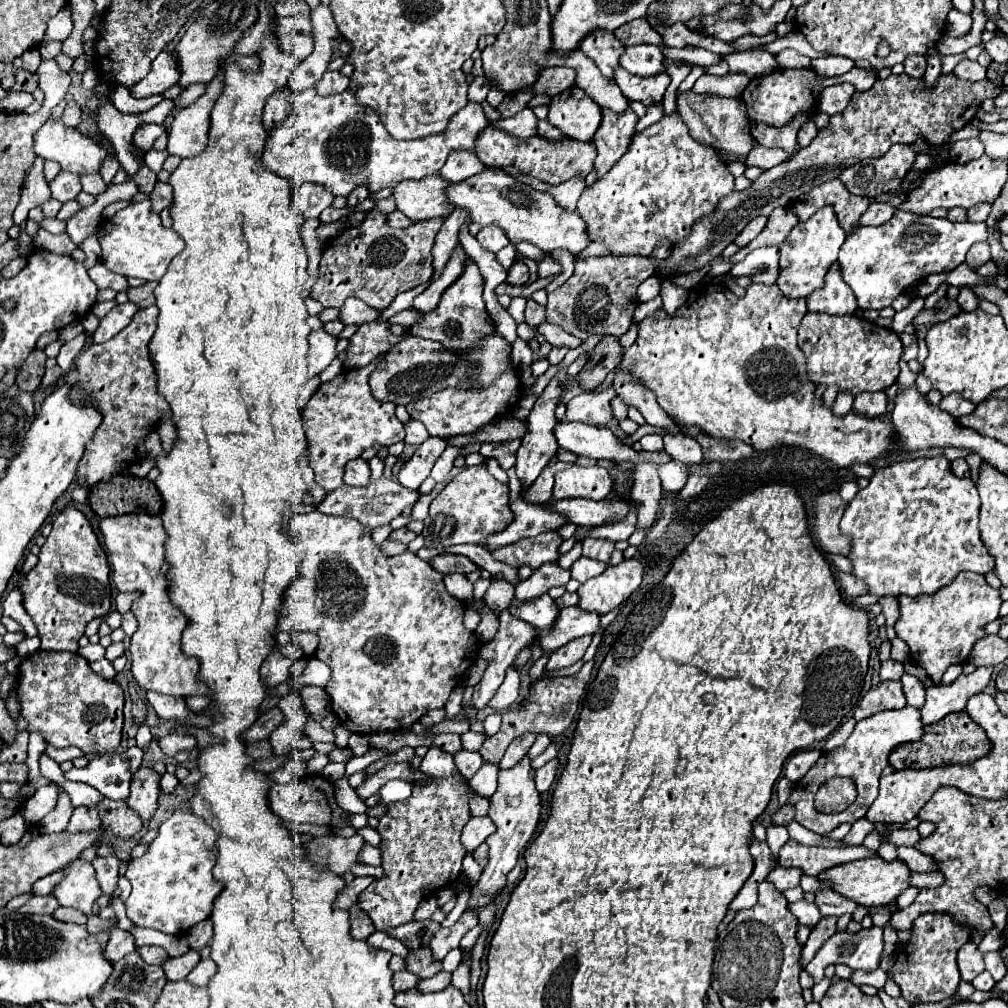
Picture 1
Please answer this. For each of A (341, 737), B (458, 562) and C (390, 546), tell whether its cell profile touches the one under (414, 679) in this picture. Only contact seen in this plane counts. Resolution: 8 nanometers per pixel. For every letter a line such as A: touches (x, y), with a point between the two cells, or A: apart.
A: touches (345, 728)
B: touches (434, 569)
C: touches (391, 555)

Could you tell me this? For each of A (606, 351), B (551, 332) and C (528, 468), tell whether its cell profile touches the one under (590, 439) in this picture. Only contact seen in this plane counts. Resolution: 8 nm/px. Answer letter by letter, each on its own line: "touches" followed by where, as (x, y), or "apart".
A: apart
B: apart
C: touches (554, 435)

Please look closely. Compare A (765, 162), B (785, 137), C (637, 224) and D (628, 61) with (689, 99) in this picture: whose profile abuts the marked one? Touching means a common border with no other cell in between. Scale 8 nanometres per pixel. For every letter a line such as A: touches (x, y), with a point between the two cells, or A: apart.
A: touches (736, 155)
B: touches (750, 131)
C: touches (695, 138)
D: apart

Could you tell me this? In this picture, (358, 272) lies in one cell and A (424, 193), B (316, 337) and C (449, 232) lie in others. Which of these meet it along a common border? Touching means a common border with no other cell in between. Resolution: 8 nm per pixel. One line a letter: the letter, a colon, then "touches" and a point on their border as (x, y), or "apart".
A: touches (429, 218)
B: apart
C: touches (432, 249)

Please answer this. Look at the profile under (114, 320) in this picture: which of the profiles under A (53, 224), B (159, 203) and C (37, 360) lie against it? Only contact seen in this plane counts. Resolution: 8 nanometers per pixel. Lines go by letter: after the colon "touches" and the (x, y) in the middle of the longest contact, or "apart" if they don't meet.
A: apart
B: apart
C: apart

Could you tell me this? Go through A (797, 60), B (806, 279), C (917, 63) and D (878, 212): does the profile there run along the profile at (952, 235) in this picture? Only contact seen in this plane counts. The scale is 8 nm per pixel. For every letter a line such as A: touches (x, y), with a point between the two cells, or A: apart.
A: apart
B: touches (839, 248)
C: apart
D: touches (879, 224)

